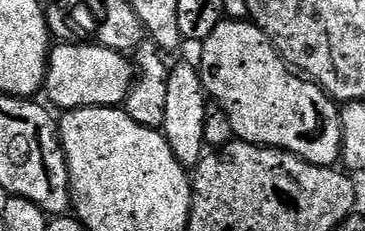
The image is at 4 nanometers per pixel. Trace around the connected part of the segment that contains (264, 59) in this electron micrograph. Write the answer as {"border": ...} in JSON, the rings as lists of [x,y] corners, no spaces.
{"border":[[[252,20],[221,21],[200,49],[199,72],[206,94],[227,111],[227,119],[231,119],[240,140],[283,149],[322,167],[333,167],[341,161],[338,102],[320,85],[294,72]]]}

